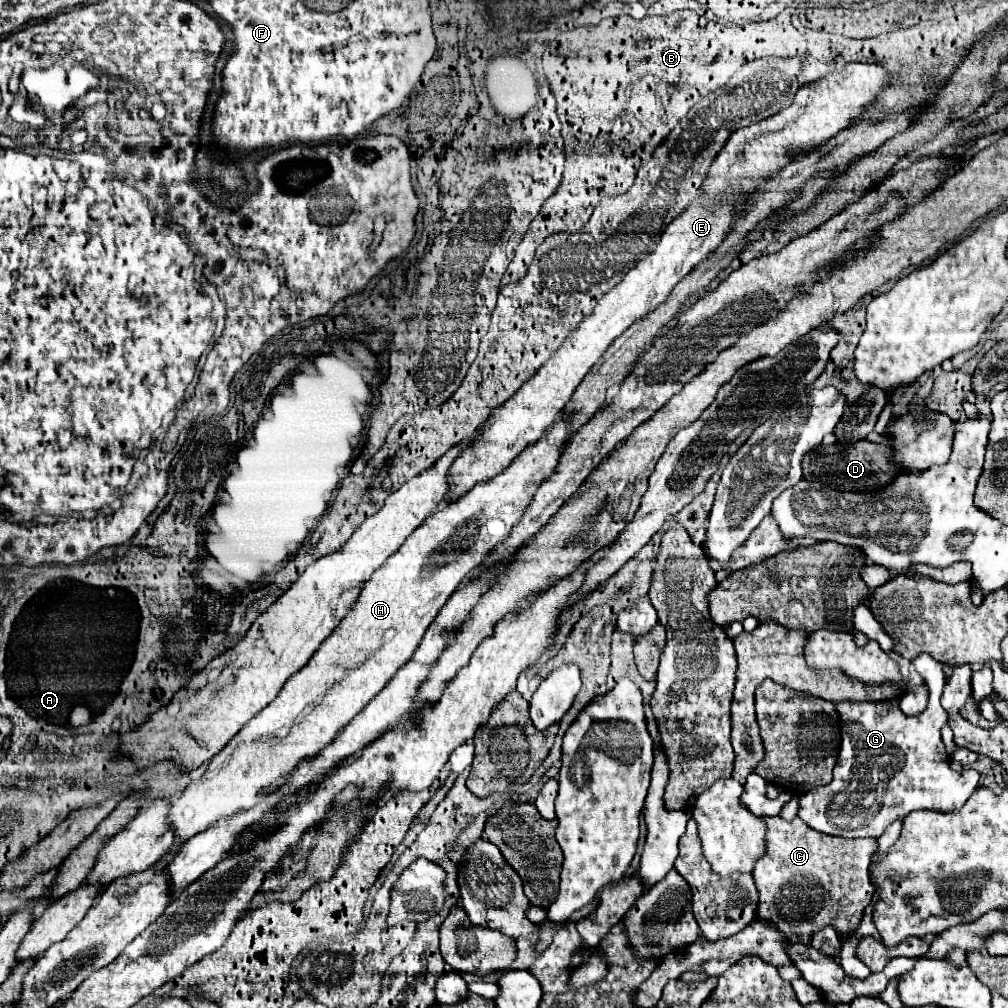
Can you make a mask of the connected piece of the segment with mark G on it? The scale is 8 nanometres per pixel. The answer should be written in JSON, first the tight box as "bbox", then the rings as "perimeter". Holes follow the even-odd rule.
{"bbox":[798,653,980,837],"perimeter":[[[926,653],[912,664],[930,687],[930,699],[920,715],[904,715],[892,703],[836,703],[840,715],[842,741],[834,779],[818,789],[810,789],[798,799],[798,817],[812,829],[836,837],[880,837],[884,829],[916,809],[952,811],[960,809],[978,789],[980,773],[952,771],[940,737],[940,729],[948,723],[948,715],[940,705],[944,689],[942,663]],[[884,771],[890,773],[884,787]]]}

